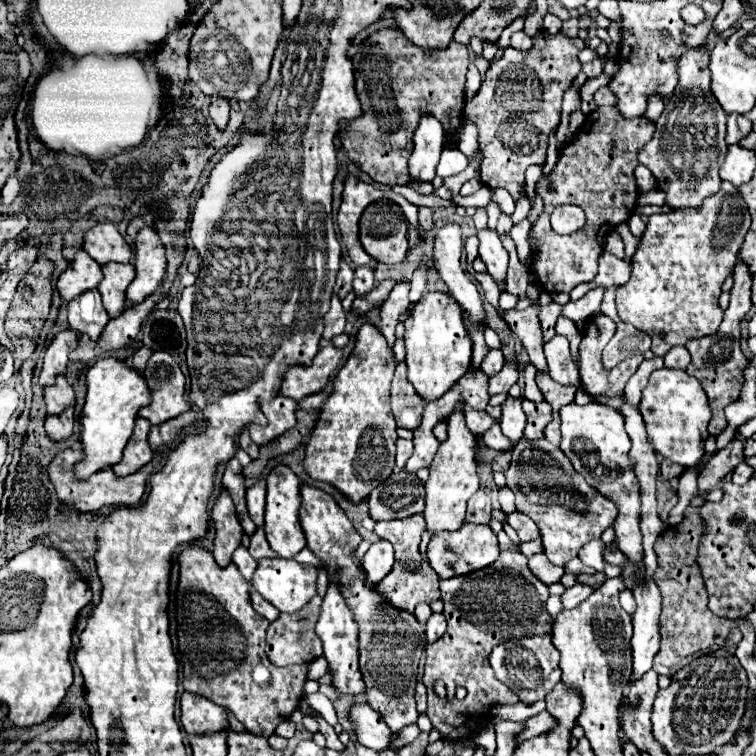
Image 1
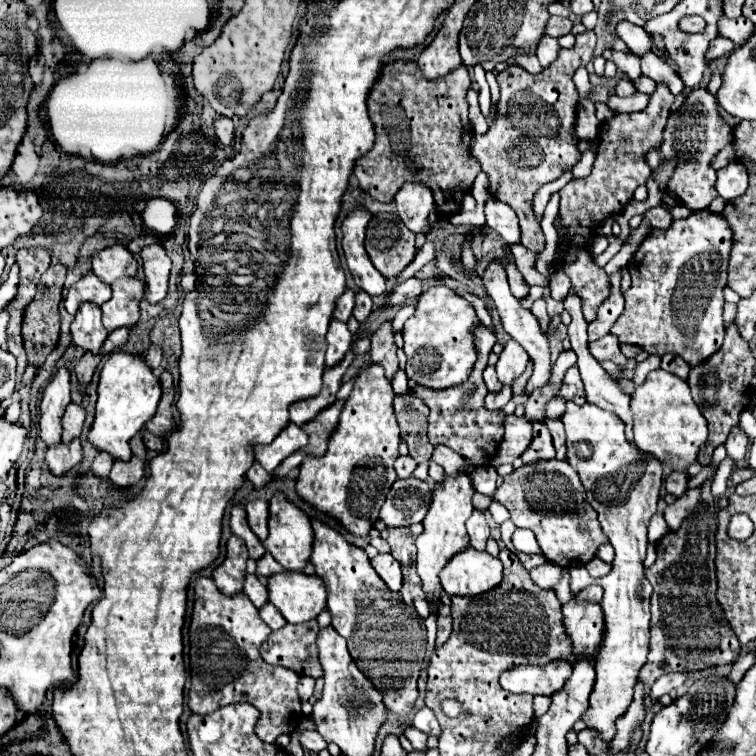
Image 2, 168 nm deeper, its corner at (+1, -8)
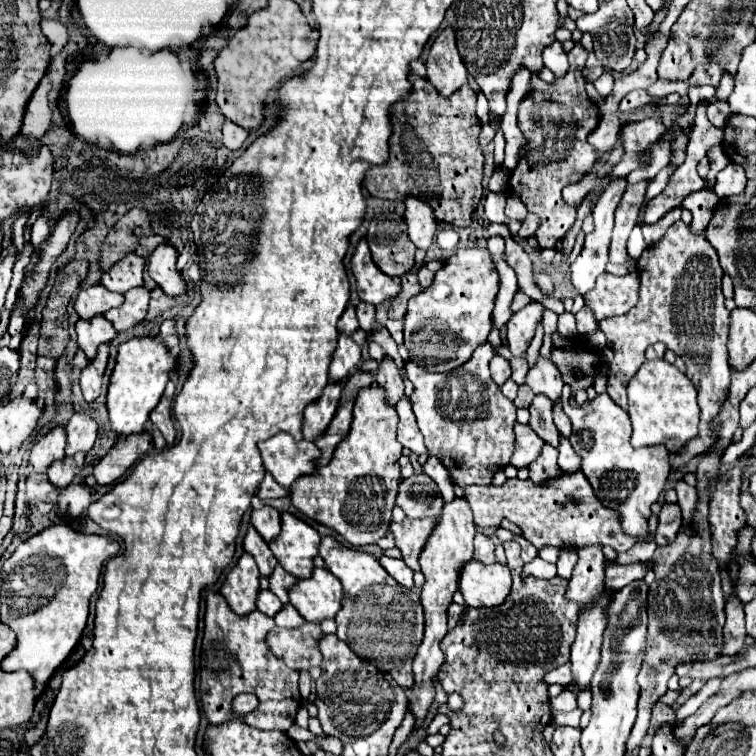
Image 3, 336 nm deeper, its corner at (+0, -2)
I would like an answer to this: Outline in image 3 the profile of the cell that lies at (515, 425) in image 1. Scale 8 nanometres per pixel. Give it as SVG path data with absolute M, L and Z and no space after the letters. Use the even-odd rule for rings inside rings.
M517 424L515 434L517 434L517 440L515 440L515 452L513 452L511 464L515 468L529 468L529 464L539 458L545 442L541 442L541 438L537 438L537 434L533 434L531 426Z

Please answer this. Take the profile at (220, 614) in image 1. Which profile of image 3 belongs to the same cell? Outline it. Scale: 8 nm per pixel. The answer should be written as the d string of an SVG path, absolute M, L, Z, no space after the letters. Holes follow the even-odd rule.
M219 592L207 594L205 636L201 648L201 702L211 724L233 720L231 702L239 692L253 692L259 698L259 706L243 718L247 726L287 732L293 724L301 706L301 694L297 688L299 672L291 670L267 648L265 636L273 626L275 620L259 610L249 614L249 618L237 618Z

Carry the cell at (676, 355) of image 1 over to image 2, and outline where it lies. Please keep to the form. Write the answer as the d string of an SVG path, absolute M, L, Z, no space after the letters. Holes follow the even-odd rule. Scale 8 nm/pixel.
M664 354L660 368L666 370L666 372L672 372L672 374L676 374L676 376L680 376L680 378L686 380L690 366L688 366L680 356L676 356L676 354Z

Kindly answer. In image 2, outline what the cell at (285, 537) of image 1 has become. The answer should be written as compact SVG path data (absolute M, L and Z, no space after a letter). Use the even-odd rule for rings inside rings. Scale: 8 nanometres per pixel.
M276 492L270 498L270 518L268 518L268 528L270 534L264 540L264 548L278 560L284 570L302 570L310 558L312 552L312 526L310 518L306 516L304 510L300 510L284 492Z

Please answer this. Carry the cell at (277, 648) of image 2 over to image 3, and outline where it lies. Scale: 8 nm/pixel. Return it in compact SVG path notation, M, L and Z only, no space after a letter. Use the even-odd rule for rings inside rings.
M305 622L301 628L285 630L277 628L267 636L269 648L277 658L281 658L293 670L309 670L311 666L319 666L323 656L319 652L321 626L313 622Z

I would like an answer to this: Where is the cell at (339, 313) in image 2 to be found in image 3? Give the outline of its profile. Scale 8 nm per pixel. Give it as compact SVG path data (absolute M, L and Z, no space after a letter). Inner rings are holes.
M349 304L347 310L343 312L343 316L339 318L339 332L353 334L357 328L359 328L359 322L357 322L357 316L355 316L355 308L353 308L353 304Z

